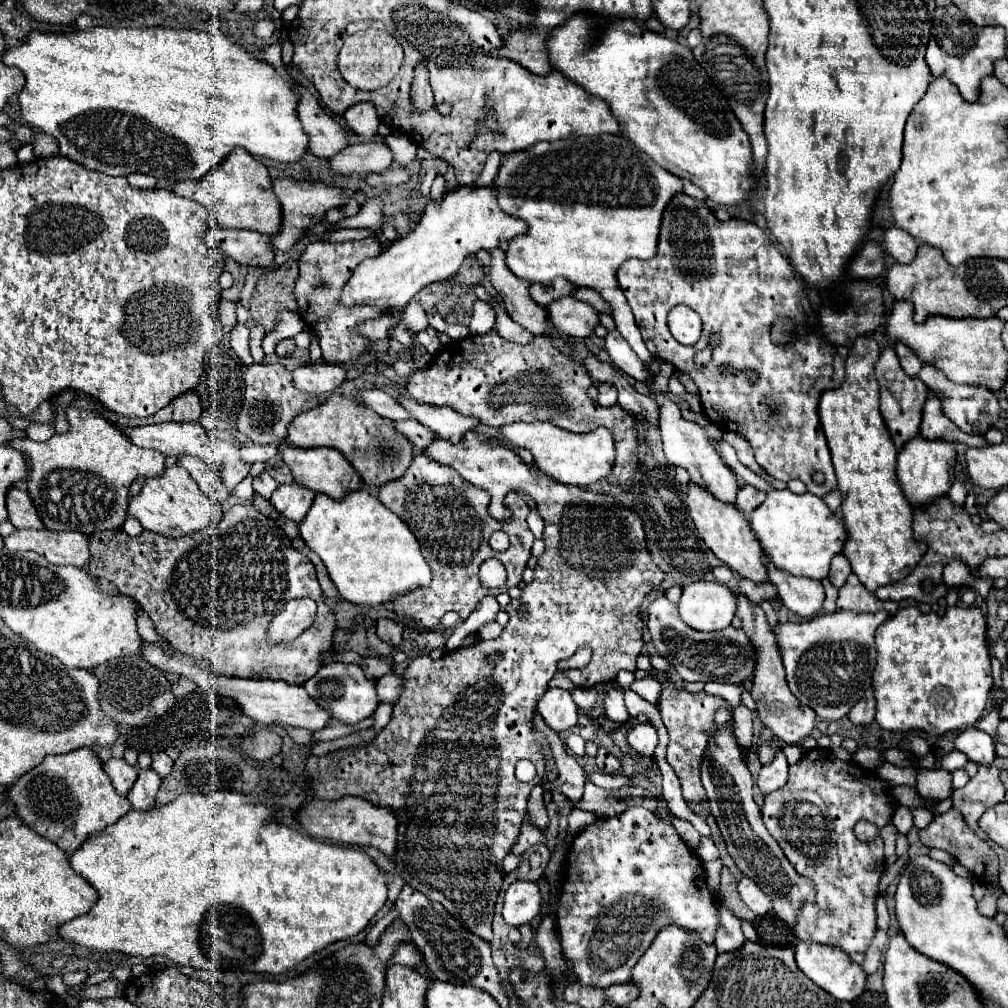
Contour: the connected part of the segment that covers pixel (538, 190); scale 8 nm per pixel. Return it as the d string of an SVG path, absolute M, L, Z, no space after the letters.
M591 135L591 137L569 137L559 141L539 141L533 147L513 151L503 157L499 173L493 181L497 191L499 207L527 223L527 233L517 235L509 241L505 251L507 269L529 283L551 283L553 279L567 279L575 287L587 287L597 291L611 307L611 317L615 319L615 329L631 345L631 349L641 359L647 379L645 385L651 389L655 383L655 373L651 363L655 361L645 347L637 321L631 307L617 283L617 269L629 257L651 259L657 251L657 237L661 225L661 213L669 199L681 191L681 179L665 171L643 151L637 151L629 139L623 135Z

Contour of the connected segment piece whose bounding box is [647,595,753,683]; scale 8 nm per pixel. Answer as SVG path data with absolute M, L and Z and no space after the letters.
M659 595L647 609L647 629L653 647L665 659L671 657L671 665L677 669L683 681L715 681L715 683L743 683L753 675L753 647L741 629L725 627L721 631L693 631L677 615L677 605L673 605L665 595Z

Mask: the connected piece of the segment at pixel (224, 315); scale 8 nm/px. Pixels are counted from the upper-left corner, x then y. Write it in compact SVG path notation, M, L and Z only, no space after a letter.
M223 299L223 301L219 303L217 315L219 315L219 321L221 321L221 325L223 325L225 329L235 327L235 323L237 323L237 317L235 317L235 303Z

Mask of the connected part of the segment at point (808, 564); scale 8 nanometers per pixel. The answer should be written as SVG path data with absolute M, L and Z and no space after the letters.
M763 481L757 485L767 493L767 499L751 513L751 529L761 543L763 559L791 575L803 575L819 581L825 579L829 573L831 557L843 549L843 523L829 511L821 497L811 493L795 495L789 489L777 491Z

